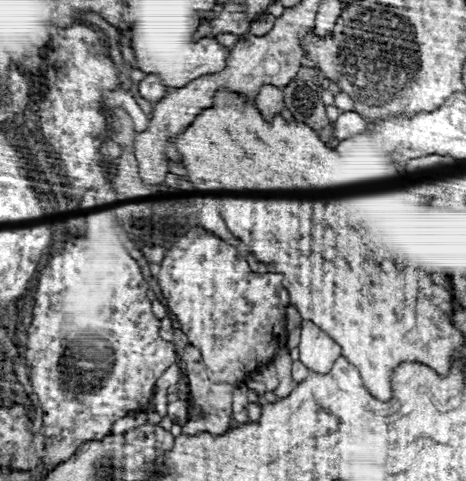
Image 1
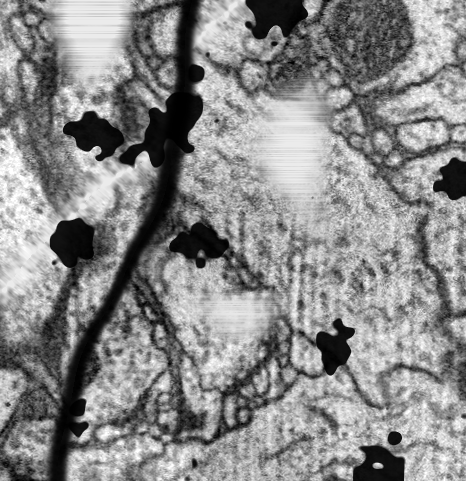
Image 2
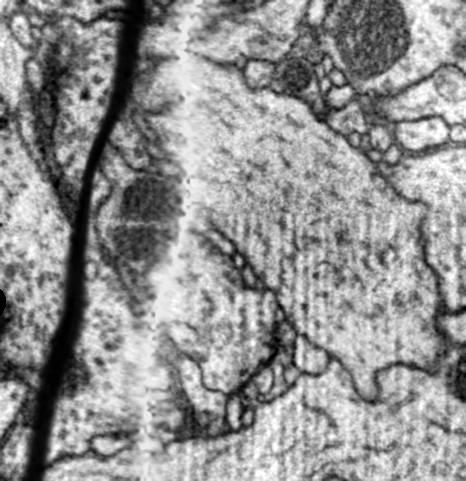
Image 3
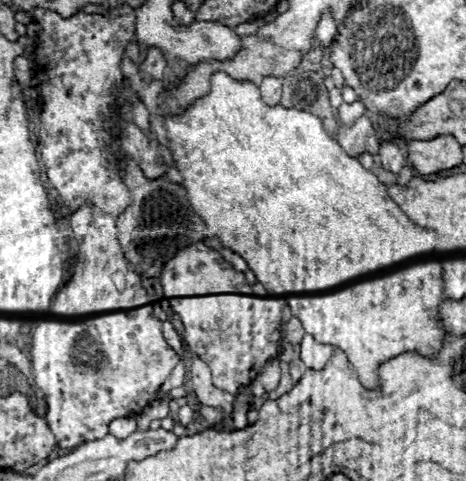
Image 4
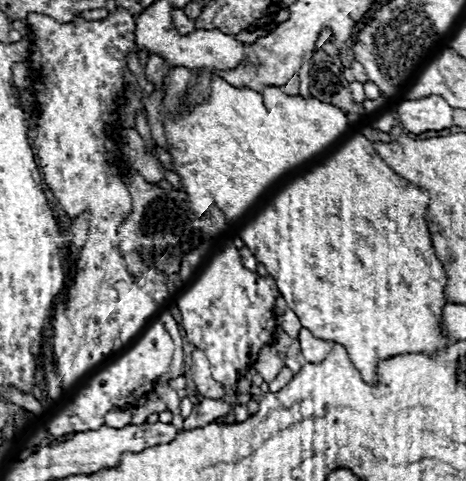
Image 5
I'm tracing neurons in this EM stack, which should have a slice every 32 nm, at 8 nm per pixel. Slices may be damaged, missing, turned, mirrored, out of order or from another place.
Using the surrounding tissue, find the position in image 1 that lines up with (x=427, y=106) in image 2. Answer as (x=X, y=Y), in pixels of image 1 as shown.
(x=437, y=139)

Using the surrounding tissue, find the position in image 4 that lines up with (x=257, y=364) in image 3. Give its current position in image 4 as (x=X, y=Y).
(x=263, y=362)

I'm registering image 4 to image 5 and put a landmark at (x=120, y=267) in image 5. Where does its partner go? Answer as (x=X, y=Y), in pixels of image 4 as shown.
(x=119, y=259)

